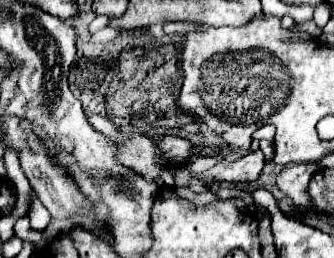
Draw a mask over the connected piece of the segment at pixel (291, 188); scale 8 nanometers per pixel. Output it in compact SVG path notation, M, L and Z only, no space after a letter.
M294 164L284 168L278 178L276 178L276 186L292 198L294 206L298 206L304 212L310 212L310 194L308 194L308 186L312 182L312 174L318 170L318 164Z

